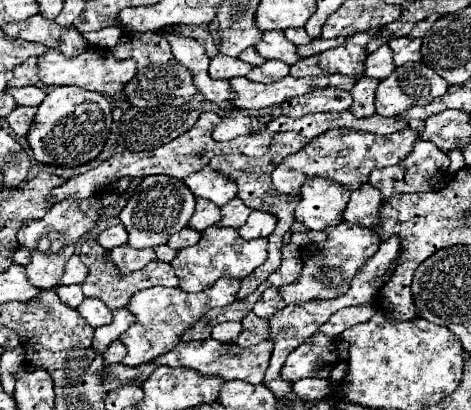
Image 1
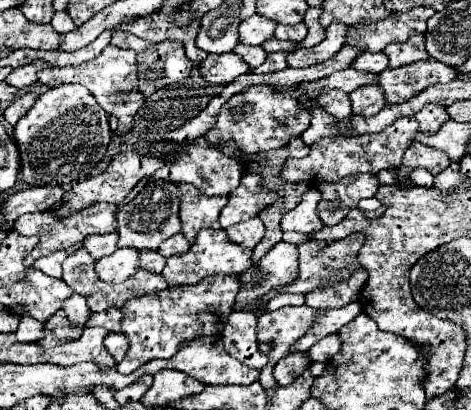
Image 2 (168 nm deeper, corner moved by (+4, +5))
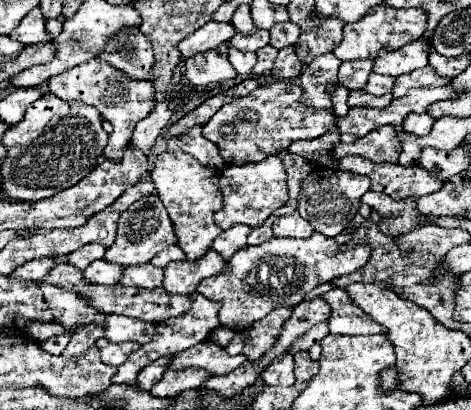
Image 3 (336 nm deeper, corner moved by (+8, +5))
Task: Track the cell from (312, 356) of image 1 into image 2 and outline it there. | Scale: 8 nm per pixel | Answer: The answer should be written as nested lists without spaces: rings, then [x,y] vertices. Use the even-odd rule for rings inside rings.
[[[290,352],[288,356],[284,356],[274,368],[274,378],[278,386],[288,386],[290,380],[298,378],[304,370],[310,368],[310,364],[312,360],[308,358],[306,352]]]

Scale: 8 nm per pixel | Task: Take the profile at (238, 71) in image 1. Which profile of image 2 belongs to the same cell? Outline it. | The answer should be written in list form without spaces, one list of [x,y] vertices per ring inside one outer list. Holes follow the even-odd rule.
[[[234,52],[228,54],[208,54],[206,60],[200,64],[200,72],[208,84],[230,84],[240,74],[246,74],[250,66],[236,56]]]

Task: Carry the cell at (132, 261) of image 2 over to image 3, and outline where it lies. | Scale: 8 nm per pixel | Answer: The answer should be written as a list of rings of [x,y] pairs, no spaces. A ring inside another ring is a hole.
[[[96,260],[96,262],[92,262],[84,270],[84,282],[112,286],[112,284],[118,284],[120,282],[122,270],[124,268],[118,266],[118,264],[110,264],[110,262],[104,262],[104,260]]]

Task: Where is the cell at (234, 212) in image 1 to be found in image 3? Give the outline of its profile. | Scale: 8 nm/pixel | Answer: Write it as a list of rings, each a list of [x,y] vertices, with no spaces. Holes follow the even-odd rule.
[[[270,156],[258,164],[246,166],[228,166],[220,174],[220,190],[224,194],[224,208],[214,214],[216,224],[222,230],[232,228],[234,224],[246,224],[250,228],[258,228],[266,222],[266,218],[288,202],[288,186],[286,186],[286,170],[278,156]]]

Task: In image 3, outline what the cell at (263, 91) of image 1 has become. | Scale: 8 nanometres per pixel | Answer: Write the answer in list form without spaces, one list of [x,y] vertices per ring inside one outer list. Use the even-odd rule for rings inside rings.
[[[372,72],[370,74],[370,82],[366,84],[364,92],[374,94],[374,96],[384,96],[384,94],[388,94],[392,90],[394,82],[396,82],[396,78],[392,78],[392,76],[384,76],[384,74]]]

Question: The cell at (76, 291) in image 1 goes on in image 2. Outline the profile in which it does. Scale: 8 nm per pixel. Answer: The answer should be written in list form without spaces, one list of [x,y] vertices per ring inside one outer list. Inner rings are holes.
[[[72,294],[70,298],[68,298],[68,302],[64,302],[64,312],[68,314],[68,318],[72,320],[72,324],[78,324],[78,326],[84,326],[84,322],[88,320],[88,306],[86,306],[86,302],[84,302],[84,296],[80,296],[80,294]]]

